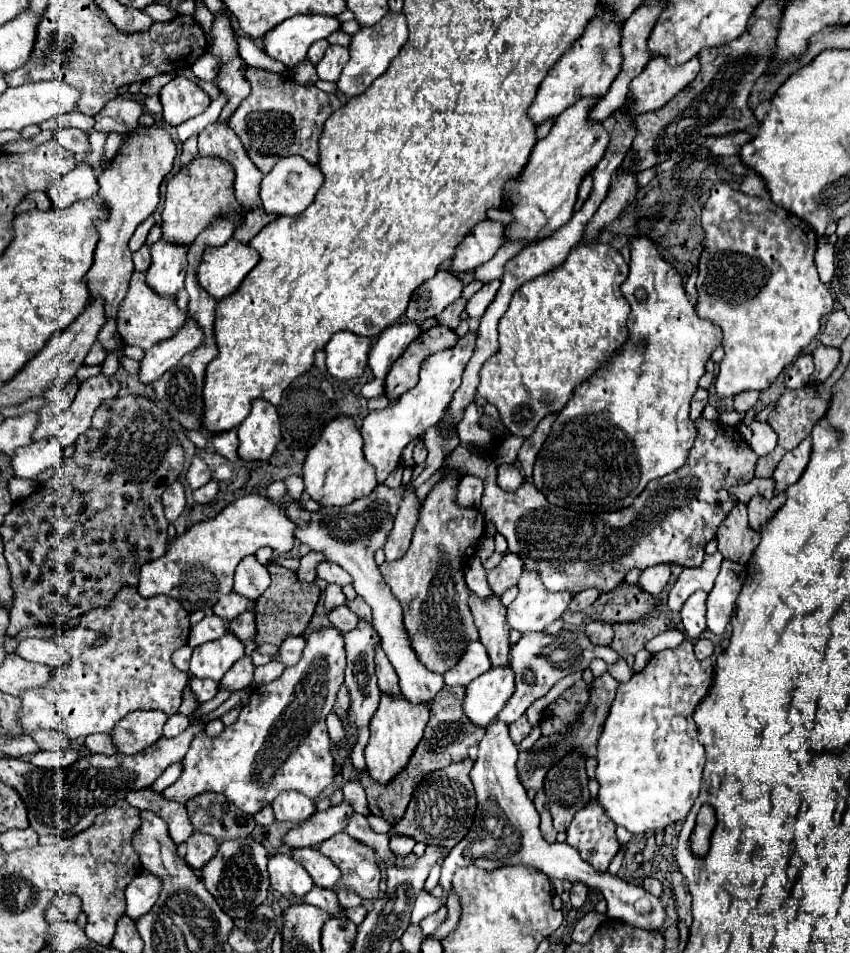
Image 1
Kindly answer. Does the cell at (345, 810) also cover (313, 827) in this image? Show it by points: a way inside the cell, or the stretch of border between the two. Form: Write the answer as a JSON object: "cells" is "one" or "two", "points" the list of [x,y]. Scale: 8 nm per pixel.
{"cells":"one","points":[[315,825]]}

